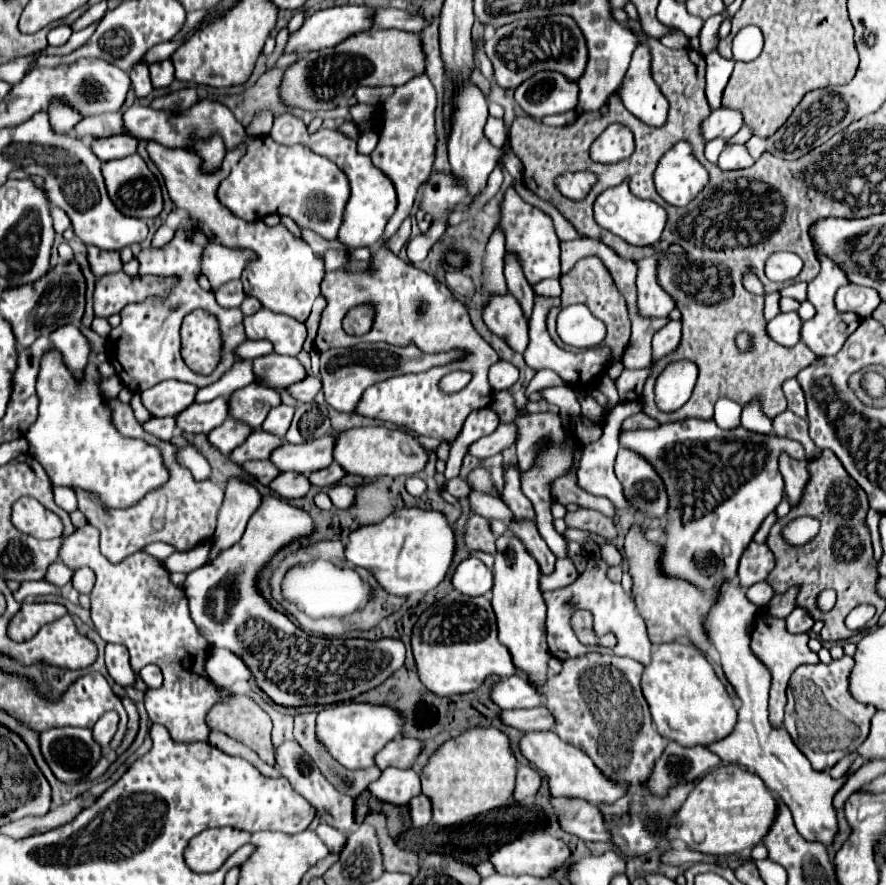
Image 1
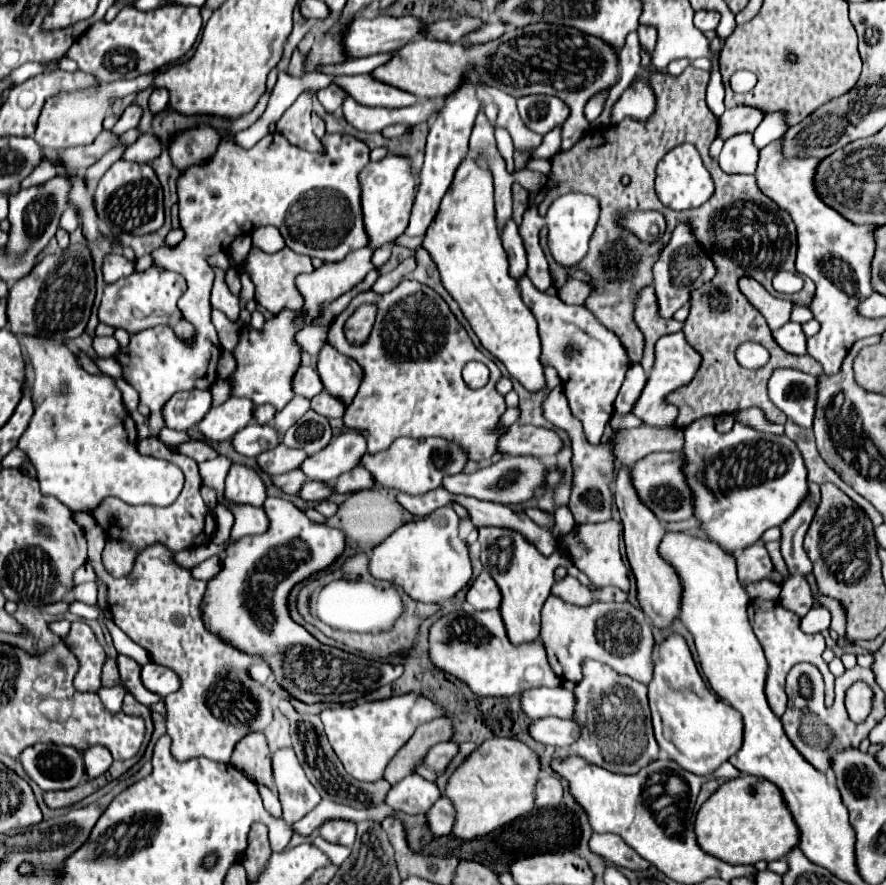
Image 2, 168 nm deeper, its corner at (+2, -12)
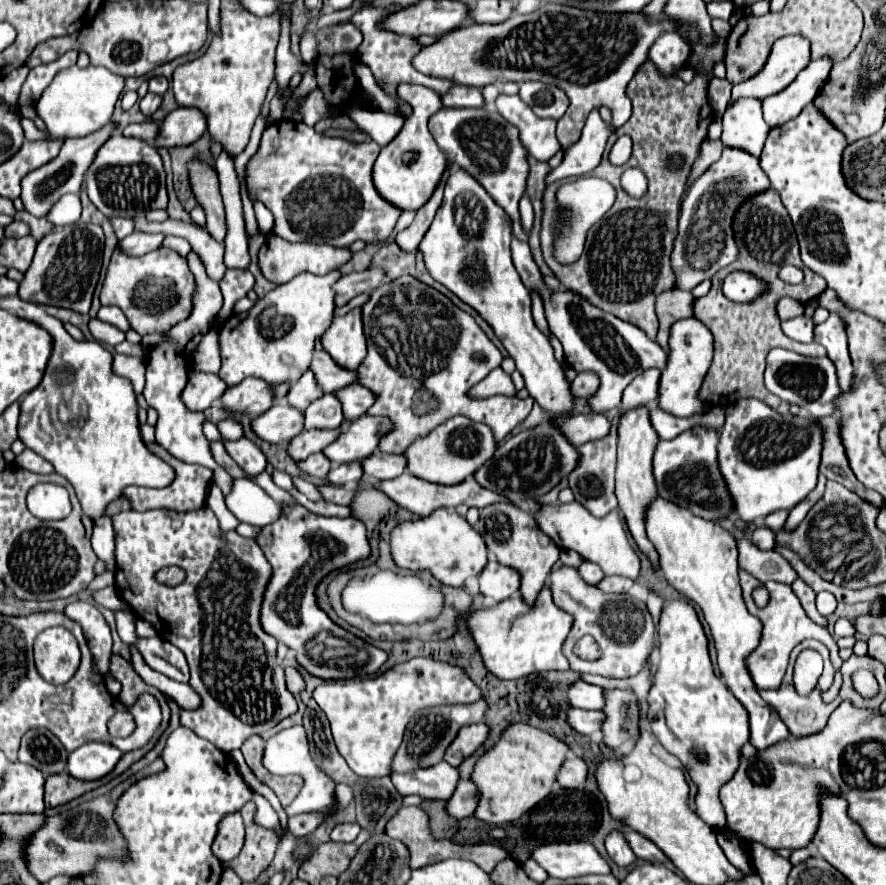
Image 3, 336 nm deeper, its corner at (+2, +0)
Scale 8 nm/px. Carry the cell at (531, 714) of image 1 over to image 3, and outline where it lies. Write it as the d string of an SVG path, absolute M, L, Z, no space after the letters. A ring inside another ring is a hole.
M569 708L567 710L567 724L579 732L579 734L597 734L599 728L601 728L601 722L603 722L603 712L595 710L595 712L589 712L589 710L581 710L581 708Z

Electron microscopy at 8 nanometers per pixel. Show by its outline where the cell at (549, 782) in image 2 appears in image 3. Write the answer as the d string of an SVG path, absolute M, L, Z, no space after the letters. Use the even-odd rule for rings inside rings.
M569 752L569 756L565 758L565 762L561 764L561 770L557 774L557 784L561 788L581 788L585 784L585 776L587 776L587 764L583 758L575 756Z

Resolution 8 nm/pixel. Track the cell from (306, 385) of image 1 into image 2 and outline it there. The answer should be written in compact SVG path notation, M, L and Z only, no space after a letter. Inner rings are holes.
M321 392L319 396L315 396L311 400L311 408L327 418L343 418L347 410L345 402L337 400L337 396L329 396L329 392Z

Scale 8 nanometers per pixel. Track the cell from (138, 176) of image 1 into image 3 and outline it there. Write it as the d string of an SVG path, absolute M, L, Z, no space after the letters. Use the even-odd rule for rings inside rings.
M113 134L97 152L97 158L87 170L85 190L95 208L109 218L123 216L135 220L143 218L149 210L167 208L165 170L157 148L137 138L125 138L121 134Z

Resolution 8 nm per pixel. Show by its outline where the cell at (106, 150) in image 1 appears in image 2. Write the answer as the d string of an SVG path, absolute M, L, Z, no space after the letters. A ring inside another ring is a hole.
M141 134L137 138L137 142L131 144L125 150L123 160L131 160L131 162L151 162L159 154L161 154L161 142L159 142L159 138L155 134Z

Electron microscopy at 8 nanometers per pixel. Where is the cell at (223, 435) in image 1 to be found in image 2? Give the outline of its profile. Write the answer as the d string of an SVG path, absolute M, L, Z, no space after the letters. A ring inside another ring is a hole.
M249 424L233 436L233 446L243 456L259 456L279 444L279 434L269 424Z

